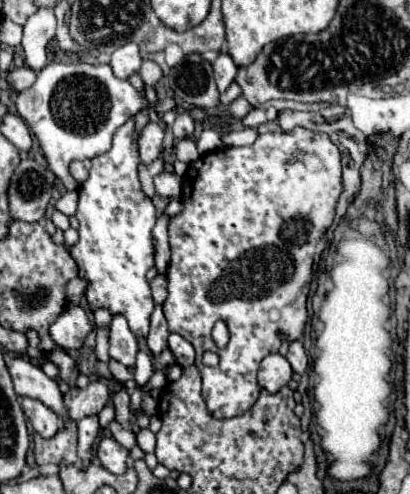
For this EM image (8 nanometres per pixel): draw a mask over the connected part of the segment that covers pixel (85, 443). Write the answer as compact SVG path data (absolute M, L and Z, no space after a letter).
M86 416L78 422L78 456L82 458L82 462L80 462L82 466L86 466L92 456L90 452L98 438L98 432L100 432L98 416Z

